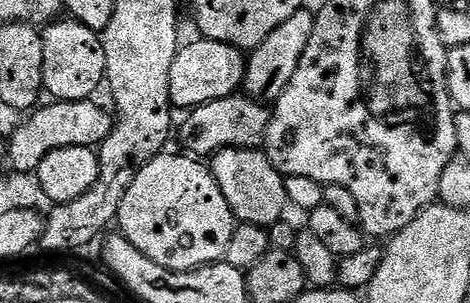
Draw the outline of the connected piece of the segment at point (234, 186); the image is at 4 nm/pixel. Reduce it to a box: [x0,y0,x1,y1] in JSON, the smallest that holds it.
[208,148,287,229]

